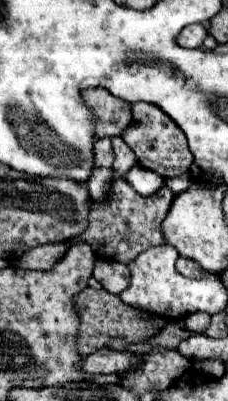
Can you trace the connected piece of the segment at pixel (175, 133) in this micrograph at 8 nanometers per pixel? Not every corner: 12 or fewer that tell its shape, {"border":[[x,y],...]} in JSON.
{"border":[[132,103],[122,133],[138,163],[162,177],[192,165],[182,129],[158,107]]}

